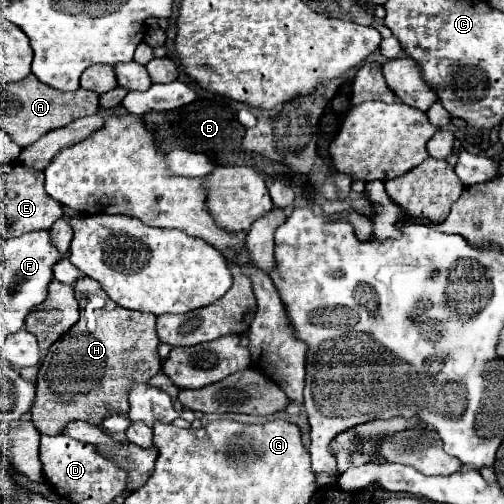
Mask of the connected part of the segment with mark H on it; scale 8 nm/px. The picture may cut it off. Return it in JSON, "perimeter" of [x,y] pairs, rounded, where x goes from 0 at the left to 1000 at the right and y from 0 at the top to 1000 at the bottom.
{"perimeter":[[[173,548],[153,556],[145,571],[161,631],[85,710],[73,742],[73,782],[62,806],[62,833],[73,853],[93,865],[121,861],[129,845],[149,833],[200,841],[224,821],[252,825],[252,766],[260,766],[264,754],[292,758],[319,734],[308,623],[232,607],[196,560]]]}

